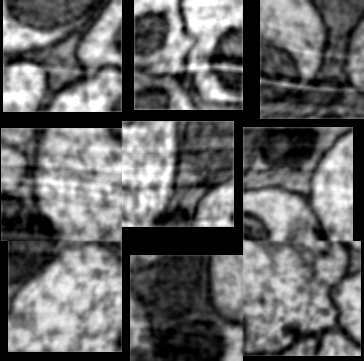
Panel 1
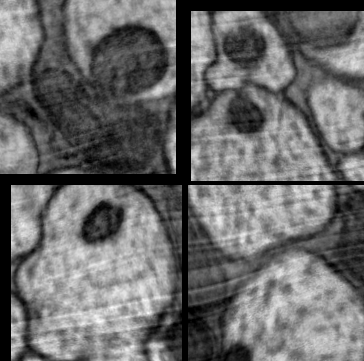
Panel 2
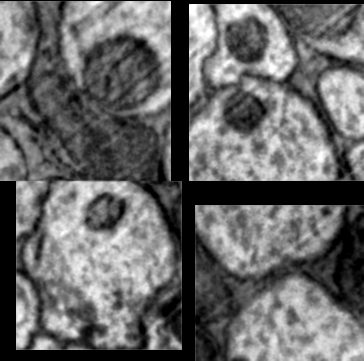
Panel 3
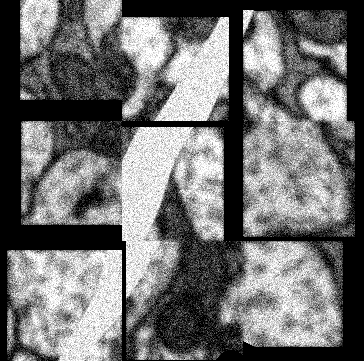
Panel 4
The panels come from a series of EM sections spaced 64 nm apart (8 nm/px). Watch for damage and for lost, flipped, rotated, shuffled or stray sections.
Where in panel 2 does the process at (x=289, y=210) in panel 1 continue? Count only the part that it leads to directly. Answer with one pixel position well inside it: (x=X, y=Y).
(x=104, y=263)

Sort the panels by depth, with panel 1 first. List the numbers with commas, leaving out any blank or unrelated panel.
1, 3, 2, 4

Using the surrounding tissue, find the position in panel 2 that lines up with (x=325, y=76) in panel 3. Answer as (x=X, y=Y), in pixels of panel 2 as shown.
(x=318, y=92)

